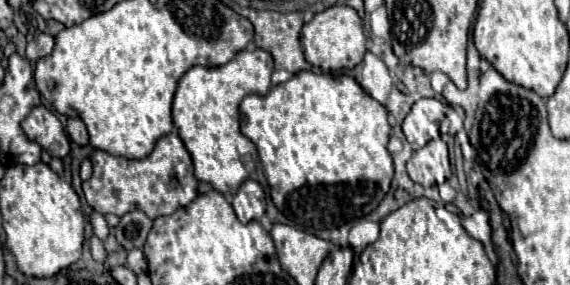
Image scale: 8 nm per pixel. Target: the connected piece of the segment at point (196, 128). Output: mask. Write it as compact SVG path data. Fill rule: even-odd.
M242 50L238 52L228 64L224 66L194 66L190 68L178 82L174 102L172 102L172 118L174 118L174 128L178 136L182 138L184 146L188 148L192 162L194 162L194 176L202 182L212 184L218 192L224 196L236 194L240 184L250 175L248 163L250 154L256 154L254 144L242 136L240 132L240 116L238 116L238 106L244 96L248 94L266 94L270 90L270 74L274 70L272 56L262 50Z

